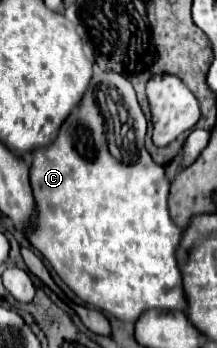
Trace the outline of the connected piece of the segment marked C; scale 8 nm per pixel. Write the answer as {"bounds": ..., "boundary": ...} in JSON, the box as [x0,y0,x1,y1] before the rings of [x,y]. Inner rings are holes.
{"bounds":[26,72,186,322],"boundary":[[[94,72],[78,108],[62,122],[56,140],[48,146],[38,148],[32,154],[30,166],[30,186],[36,204],[36,226],[32,232],[26,234],[28,242],[50,262],[56,274],[76,292],[78,298],[126,322],[136,322],[138,316],[148,308],[186,308],[182,274],[176,264],[176,246],[180,242],[182,230],[170,220],[170,182],[164,176],[164,168],[156,164],[146,152],[144,136],[146,118],[128,78],[116,72]],[[102,98],[106,98],[104,108],[118,110],[122,106],[126,112],[120,128],[122,140],[118,140],[114,146],[110,146],[108,140],[108,122],[100,102]]]}

